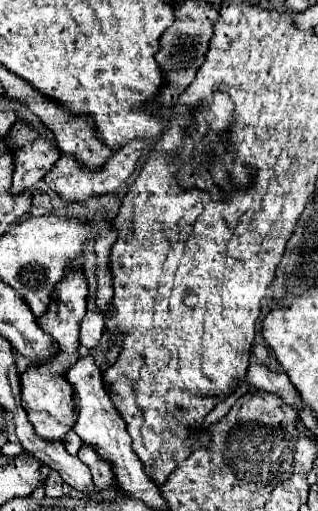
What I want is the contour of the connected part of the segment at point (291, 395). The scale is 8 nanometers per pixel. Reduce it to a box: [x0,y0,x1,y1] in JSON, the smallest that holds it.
[247,363,301,411]

